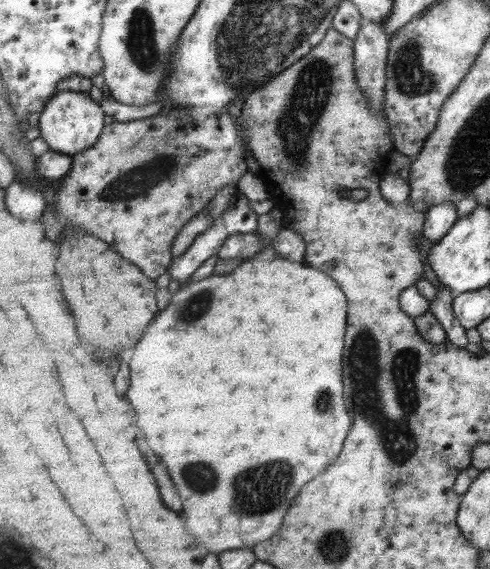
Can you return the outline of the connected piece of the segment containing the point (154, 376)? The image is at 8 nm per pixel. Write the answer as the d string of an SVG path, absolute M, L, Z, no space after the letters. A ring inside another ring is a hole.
M270 245L242 261L242 265L228 275L211 275L214 277L183 284L177 292L171 294L169 305L158 313L157 319L146 326L142 338L132 348L132 357L128 363L130 385L126 397L130 403L134 403L134 415L138 415L136 423L146 439L146 445L156 453L156 457L162 459L180 501L184 501L186 533L204 543L208 551L219 553L235 549L250 550L257 543L272 538L281 529L282 518L290 507L290 501L295 498L294 495L300 493L300 487L322 473L339 457L353 419L346 413L343 401L341 354L347 304L337 283L324 271L318 271L304 262L282 259ZM180 313L188 315L188 319L178 319L176 315Z

